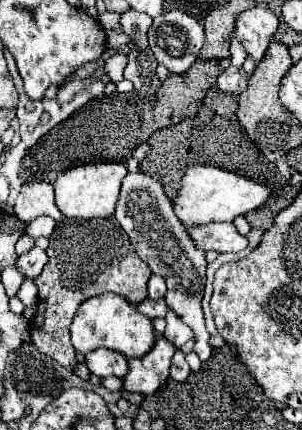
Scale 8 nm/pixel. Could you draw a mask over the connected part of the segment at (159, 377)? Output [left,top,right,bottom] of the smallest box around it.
[123,337,177,395]

